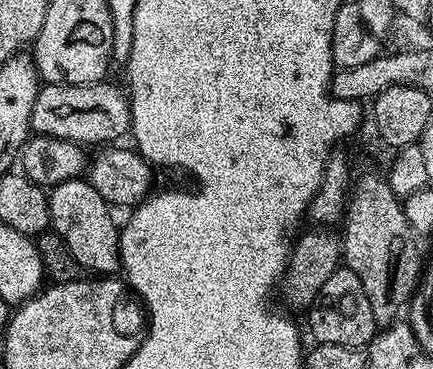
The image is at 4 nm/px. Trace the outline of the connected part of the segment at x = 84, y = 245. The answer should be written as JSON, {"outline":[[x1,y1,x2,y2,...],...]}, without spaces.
{"outline":[[73,178,67,182,59,182,49,191,50,199,50,224,53,233,58,234,64,244,68,244,68,252,76,256,76,260,82,265,83,271,93,272,98,276,110,276,120,266,118,257,119,223,114,223,112,207,105,202,96,192,96,188,90,186,89,181,82,178]]}

